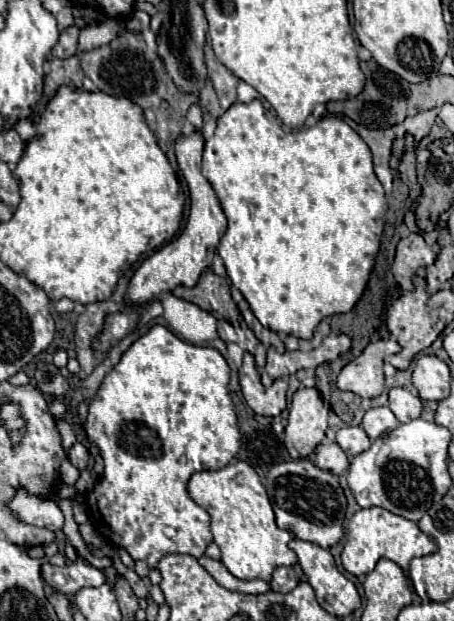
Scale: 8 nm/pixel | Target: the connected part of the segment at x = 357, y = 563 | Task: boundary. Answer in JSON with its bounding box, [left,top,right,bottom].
[341,508,437,592]

